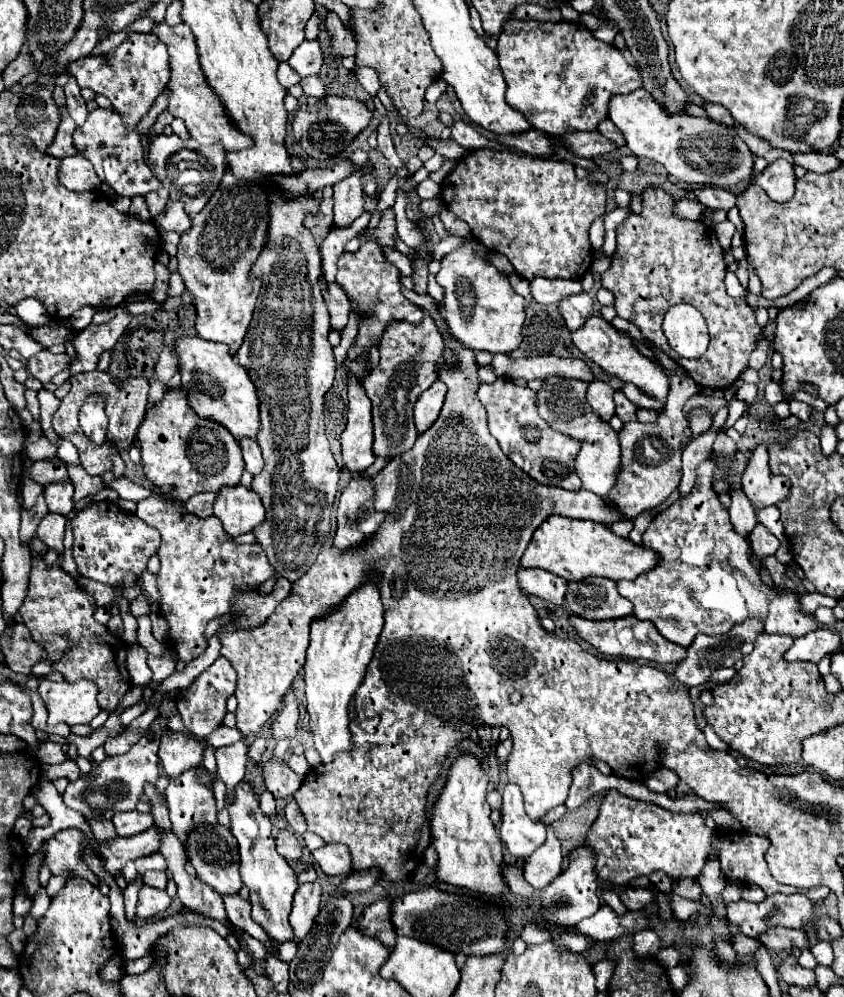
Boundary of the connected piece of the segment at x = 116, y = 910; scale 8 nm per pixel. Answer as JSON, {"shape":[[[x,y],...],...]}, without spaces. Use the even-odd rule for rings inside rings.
{"shape":[[[84,850],[84,860],[88,862],[90,870],[94,874],[98,874],[100,880],[110,886],[110,894],[108,894],[110,904],[112,904],[112,908],[110,908],[110,926],[114,928],[114,936],[118,936],[118,942],[122,946],[122,952],[124,952],[126,960],[138,960],[138,958],[150,954],[150,948],[156,944],[158,936],[162,936],[168,930],[182,924],[182,912],[172,914],[172,916],[164,916],[164,918],[154,920],[154,922],[144,924],[144,926],[138,926],[136,922],[128,922],[124,918],[122,892],[120,892],[114,876],[110,876],[102,868],[102,862],[90,850]]]}

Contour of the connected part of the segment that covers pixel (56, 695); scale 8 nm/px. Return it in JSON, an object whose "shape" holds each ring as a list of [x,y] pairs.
{"shape":[[[44,678],[38,686],[38,694],[42,696],[48,708],[48,724],[56,726],[64,722],[68,726],[88,724],[94,716],[98,716],[98,688],[90,680],[78,682],[52,682]]]}

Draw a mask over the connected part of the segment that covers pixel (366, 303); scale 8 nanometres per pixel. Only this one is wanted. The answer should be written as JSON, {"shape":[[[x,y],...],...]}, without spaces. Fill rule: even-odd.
{"shape":[[[362,242],[356,252],[352,252],[352,254],[344,252],[338,258],[336,284],[342,286],[342,290],[346,292],[348,300],[354,306],[354,312],[358,312],[358,316],[362,316],[362,324],[358,324],[358,336],[356,336],[354,344],[348,348],[348,360],[358,360],[358,356],[368,354],[368,350],[372,346],[380,346],[384,328],[388,328],[388,324],[392,320],[406,320],[414,326],[418,326],[422,322],[424,312],[402,296],[398,276],[400,276],[398,268],[386,260],[384,250],[380,246],[376,246],[374,242]]]}

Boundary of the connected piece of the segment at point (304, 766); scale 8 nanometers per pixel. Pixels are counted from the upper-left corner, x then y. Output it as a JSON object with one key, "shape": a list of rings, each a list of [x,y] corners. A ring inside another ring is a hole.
{"shape":[[[290,756],[290,760],[288,760],[288,766],[296,772],[296,774],[300,774],[300,776],[306,776],[308,774],[308,762],[306,762],[306,758],[304,756]]]}

